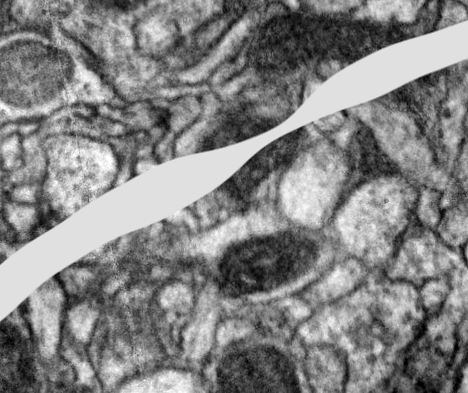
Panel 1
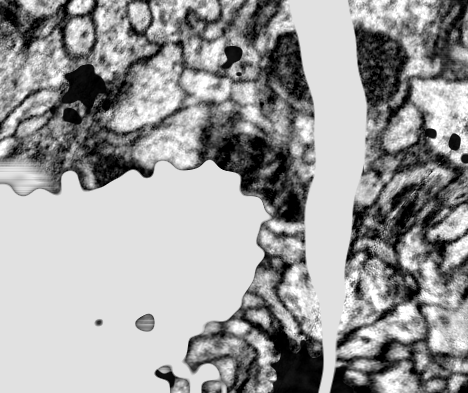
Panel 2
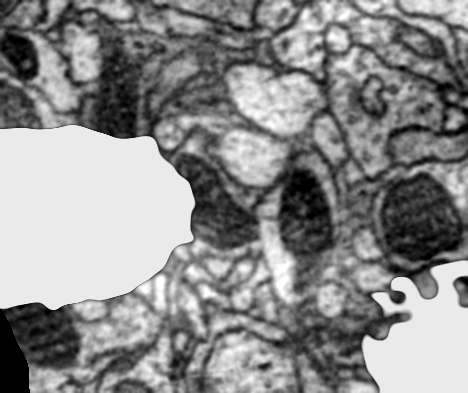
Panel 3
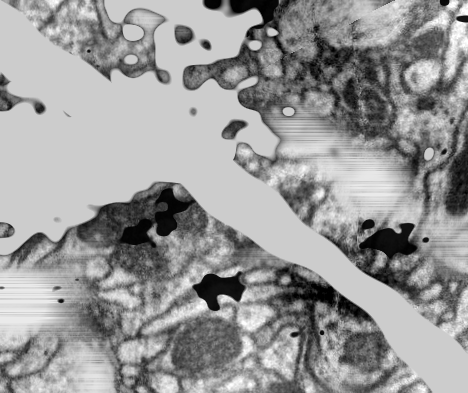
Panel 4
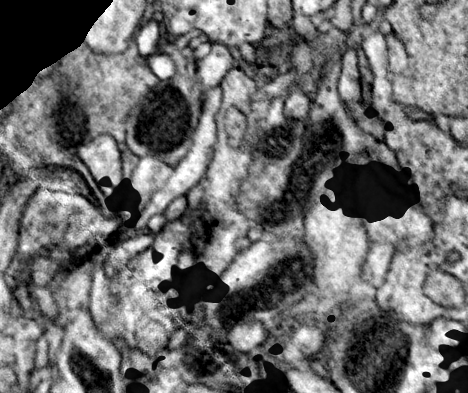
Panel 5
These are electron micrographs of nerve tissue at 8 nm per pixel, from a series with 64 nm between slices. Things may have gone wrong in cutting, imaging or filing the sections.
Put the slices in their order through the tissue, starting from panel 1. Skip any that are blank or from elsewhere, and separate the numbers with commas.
1, 3, 2, 4, 5

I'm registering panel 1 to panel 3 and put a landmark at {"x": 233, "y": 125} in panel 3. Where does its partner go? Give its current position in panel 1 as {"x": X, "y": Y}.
{"x": 338, "y": 183}

